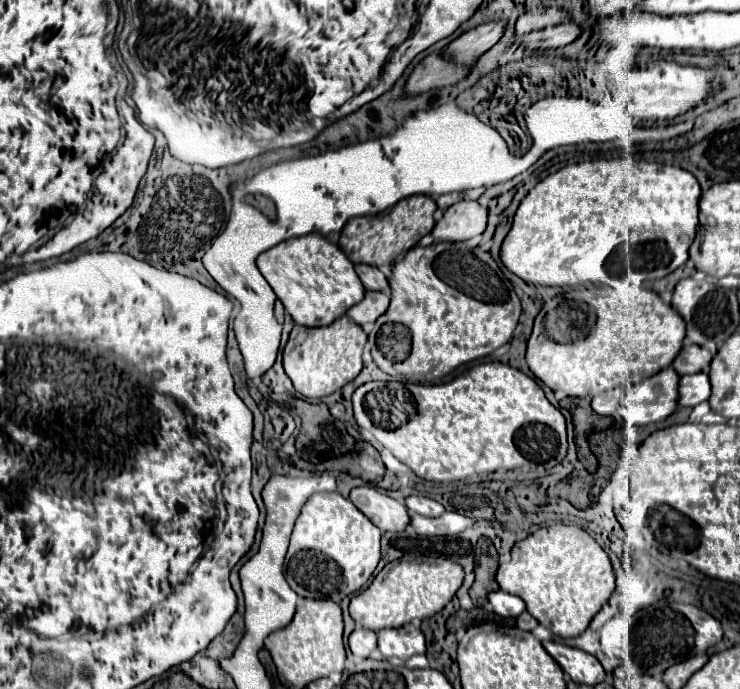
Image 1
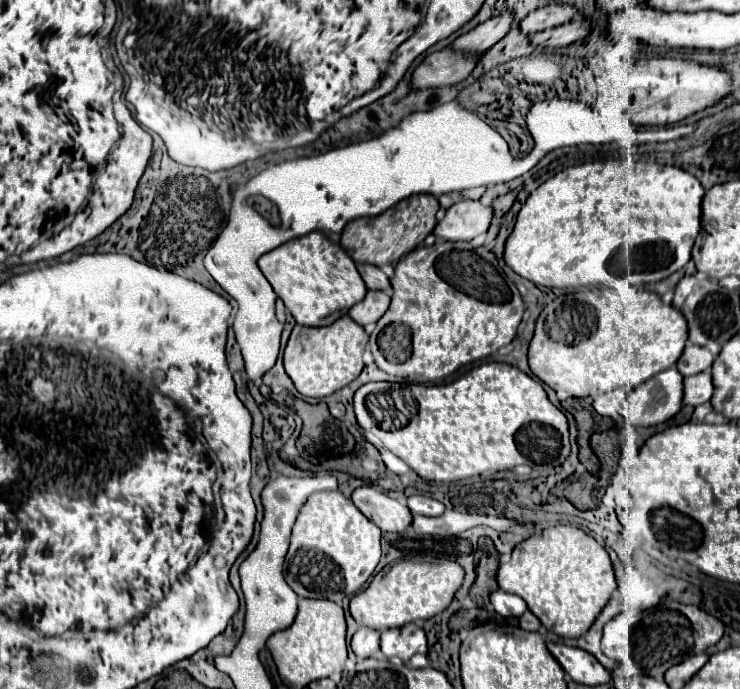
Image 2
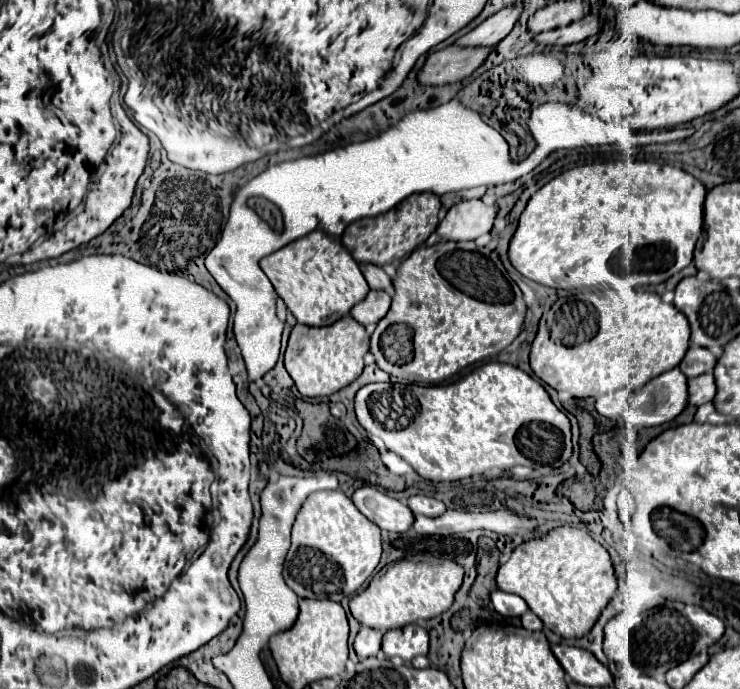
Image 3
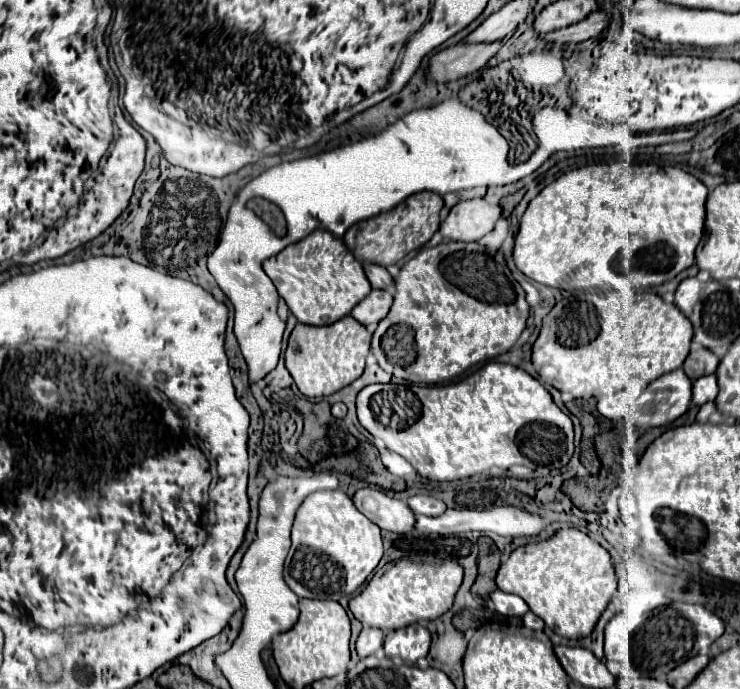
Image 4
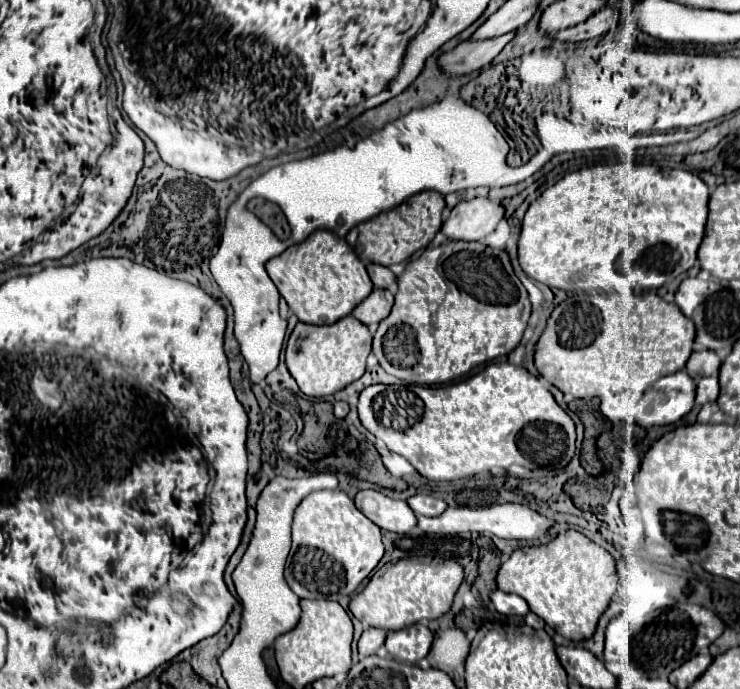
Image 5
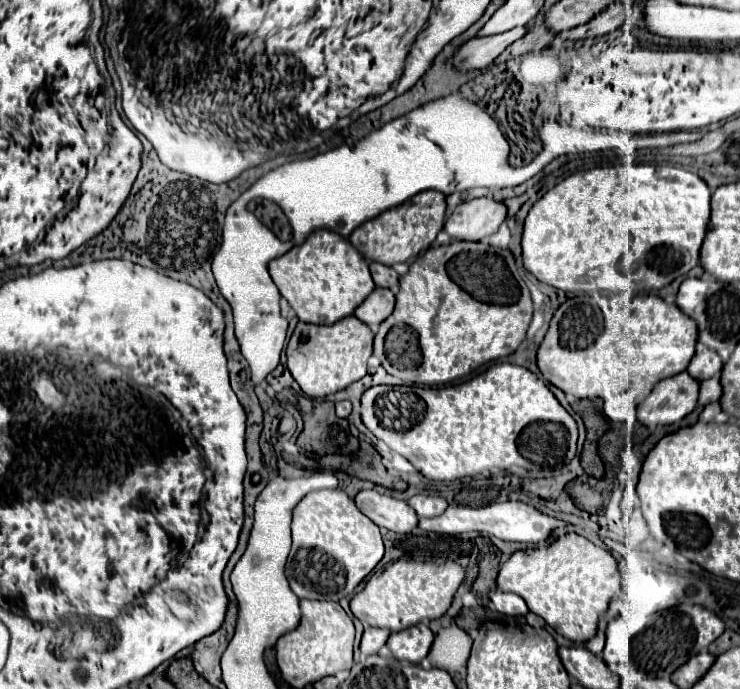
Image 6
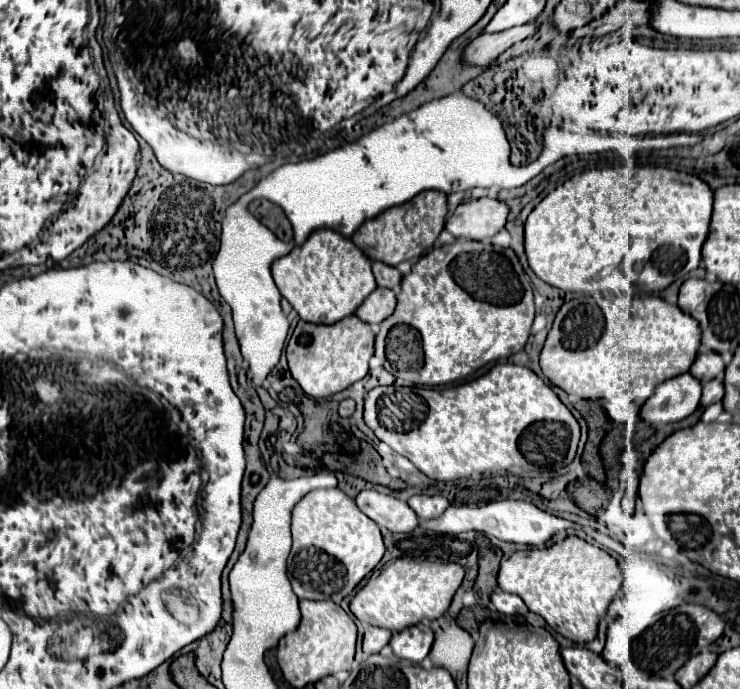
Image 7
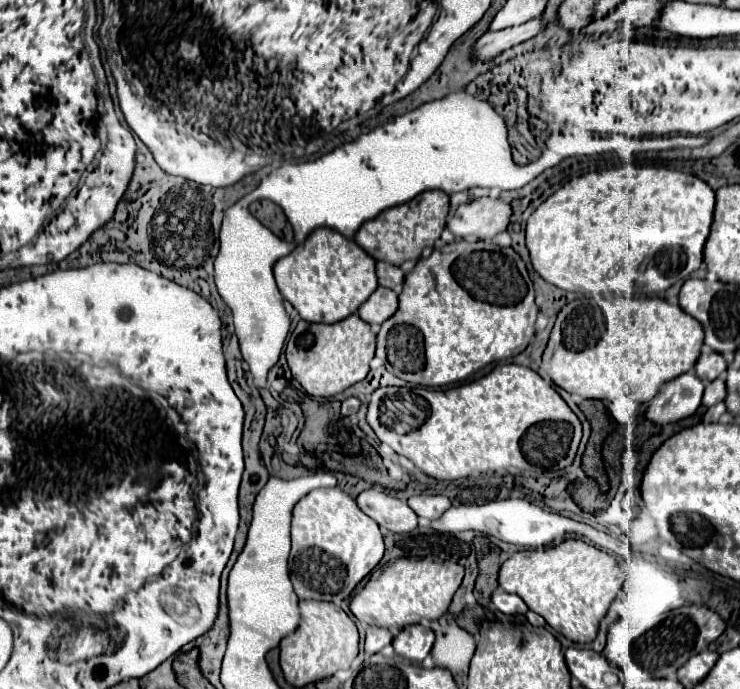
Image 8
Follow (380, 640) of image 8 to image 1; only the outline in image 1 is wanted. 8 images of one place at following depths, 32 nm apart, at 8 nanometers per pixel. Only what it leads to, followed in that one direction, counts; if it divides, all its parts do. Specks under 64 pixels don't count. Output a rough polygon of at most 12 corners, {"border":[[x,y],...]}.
{"border":[[356,628],[348,646],[354,656],[368,658],[376,650],[376,632]]}

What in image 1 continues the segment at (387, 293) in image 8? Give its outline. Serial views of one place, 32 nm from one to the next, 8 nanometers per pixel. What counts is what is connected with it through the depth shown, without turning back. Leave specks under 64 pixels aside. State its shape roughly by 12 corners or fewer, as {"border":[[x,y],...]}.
{"border":[[366,292],[364,300],[346,314],[356,324],[376,322],[390,298],[382,292]]}

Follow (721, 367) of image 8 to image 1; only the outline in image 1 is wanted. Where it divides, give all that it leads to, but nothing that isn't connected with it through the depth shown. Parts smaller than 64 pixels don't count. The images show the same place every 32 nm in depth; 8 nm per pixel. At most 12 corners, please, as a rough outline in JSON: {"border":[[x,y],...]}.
{"border":[[686,344],[672,366],[680,376],[708,370],[712,354]]}

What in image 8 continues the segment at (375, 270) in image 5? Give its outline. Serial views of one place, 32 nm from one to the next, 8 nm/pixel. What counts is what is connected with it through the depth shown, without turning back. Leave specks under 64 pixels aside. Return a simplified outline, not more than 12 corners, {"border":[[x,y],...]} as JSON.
{"border":[[376,262],[378,284],[402,292],[404,272],[398,266]]}

